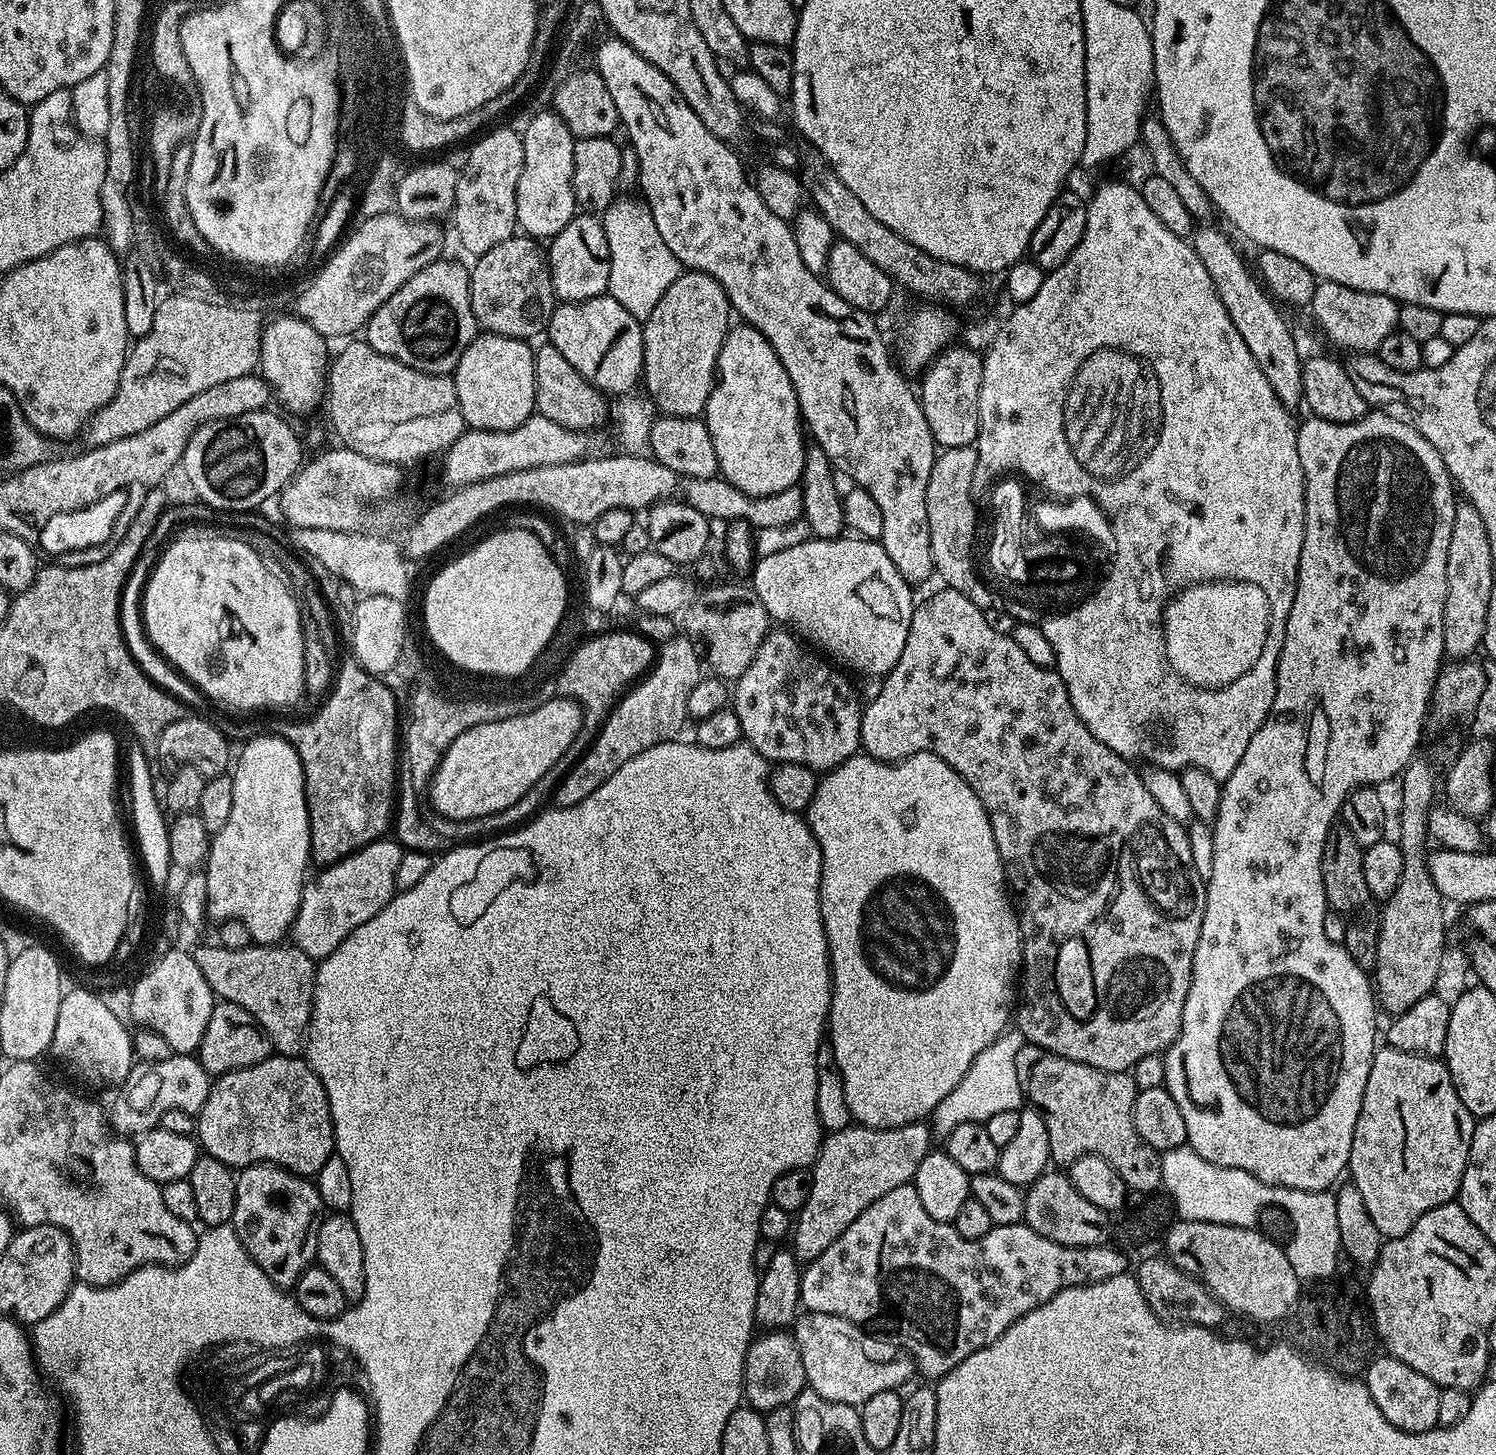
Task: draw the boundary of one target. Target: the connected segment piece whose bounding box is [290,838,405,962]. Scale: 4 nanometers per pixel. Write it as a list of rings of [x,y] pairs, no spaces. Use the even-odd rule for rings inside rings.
[[[381,838],[357,852],[351,852],[345,860],[319,869],[316,877],[309,879],[300,896],[300,905],[292,920],[290,940],[316,962],[325,960],[362,922],[370,922],[378,910],[382,910],[398,889],[394,874],[398,874],[398,862],[402,862],[405,849],[395,839]]]

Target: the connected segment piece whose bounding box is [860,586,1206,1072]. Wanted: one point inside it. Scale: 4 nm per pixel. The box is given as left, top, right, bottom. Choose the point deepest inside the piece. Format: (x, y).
(1110, 906)

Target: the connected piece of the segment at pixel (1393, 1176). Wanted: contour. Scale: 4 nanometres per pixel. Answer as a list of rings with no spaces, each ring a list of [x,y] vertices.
[[[1387,1046],[1377,1047],[1370,1066],[1370,1078],[1366,1082],[1366,1094],[1362,1094],[1362,1110],[1358,1114],[1358,1126],[1354,1126],[1354,1142],[1350,1150],[1348,1168],[1350,1169],[1351,1183],[1358,1186],[1358,1194],[1362,1194],[1362,1199],[1366,1201],[1366,1210],[1370,1210],[1370,1218],[1374,1218],[1374,1226],[1378,1226],[1381,1236],[1391,1238],[1406,1234],[1406,1230],[1410,1230],[1410,1226],[1414,1226],[1414,1222],[1418,1222],[1418,1218],[1422,1218],[1422,1214],[1434,1210],[1434,1206],[1451,1204],[1457,1199],[1476,1125],[1477,1121],[1470,1114],[1470,1110],[1466,1110],[1466,1106],[1462,1106],[1462,1098],[1458,1098],[1458,1090],[1454,1086],[1448,1065],[1444,1063],[1443,1059],[1435,1056],[1406,1054],[1402,1050]]]

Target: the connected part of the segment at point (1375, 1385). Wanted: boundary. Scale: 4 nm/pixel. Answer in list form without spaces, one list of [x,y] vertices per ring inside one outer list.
[[[1380,1354],[1369,1363],[1362,1379],[1370,1390],[1370,1398],[1378,1402],[1378,1410],[1382,1410],[1382,1418],[1386,1418],[1390,1426],[1398,1426],[1398,1430],[1407,1432],[1425,1432],[1437,1427],[1440,1389],[1426,1378],[1426,1374],[1410,1370],[1410,1366],[1406,1366],[1406,1362],[1398,1362],[1398,1358]]]

